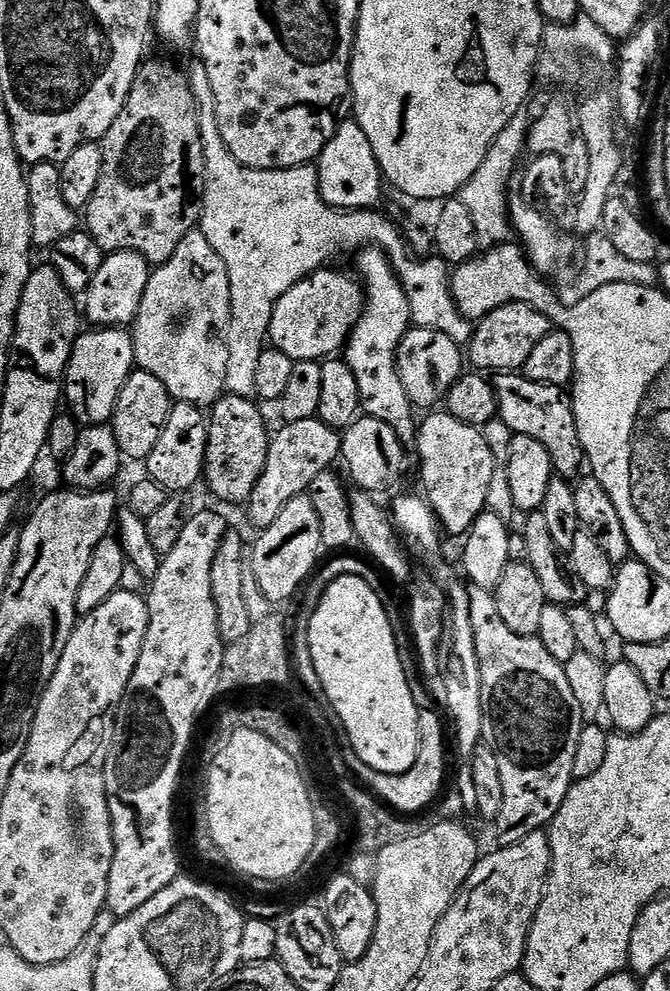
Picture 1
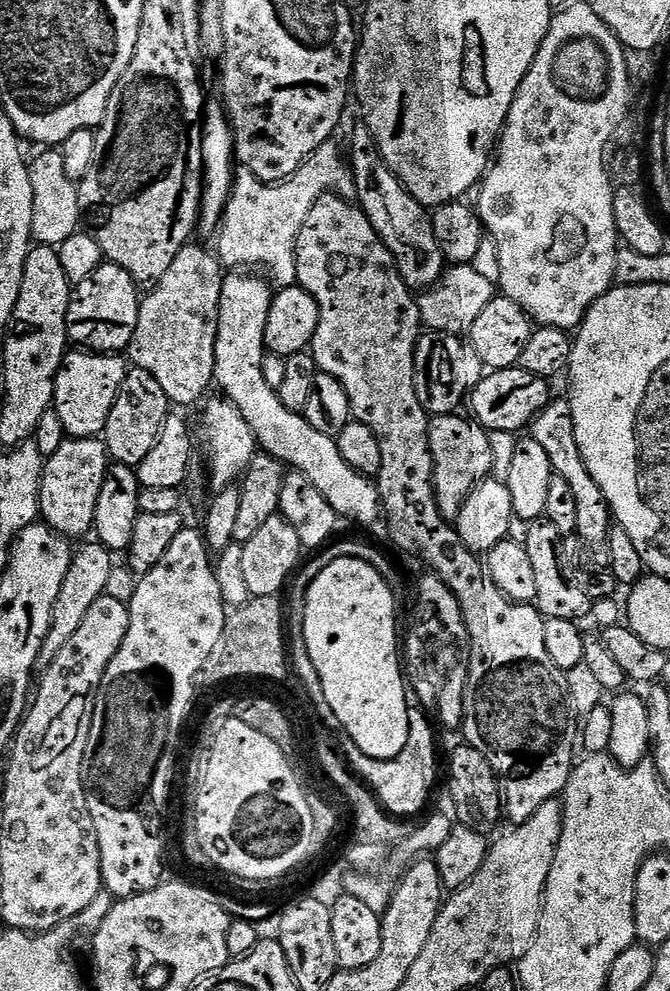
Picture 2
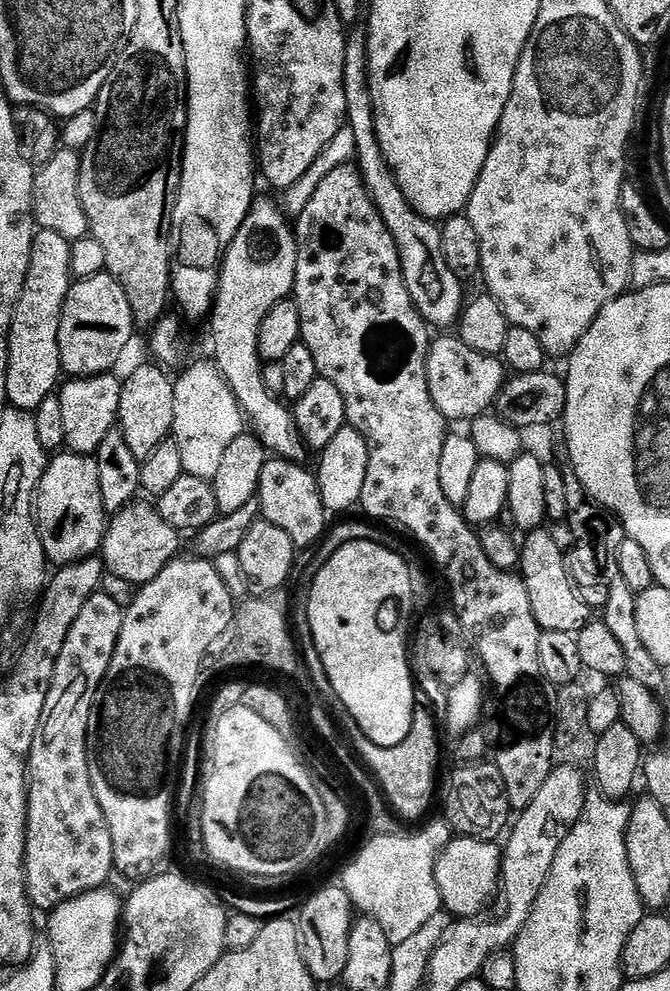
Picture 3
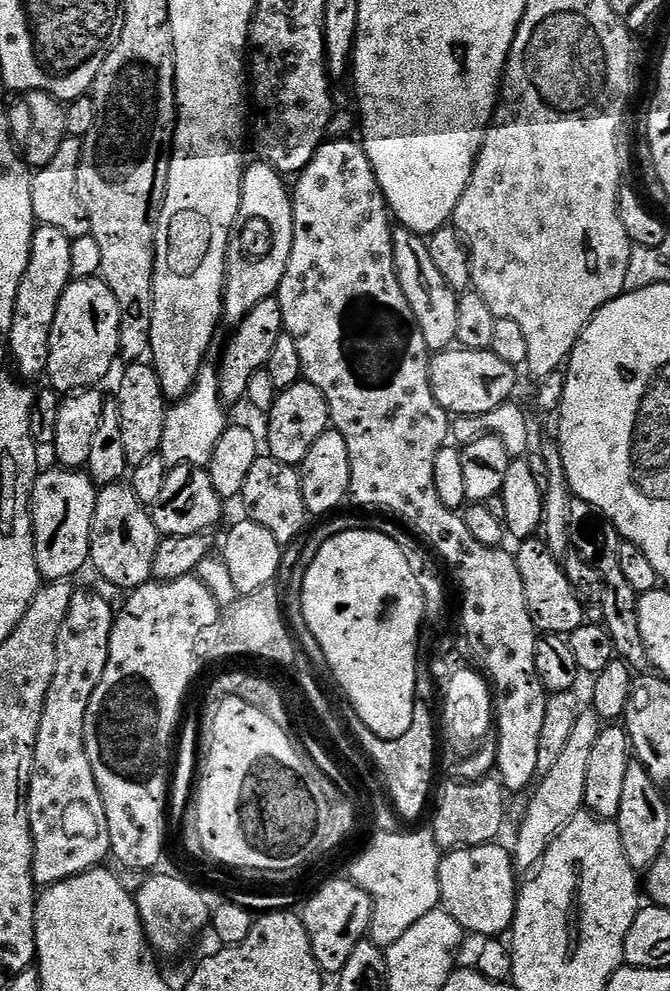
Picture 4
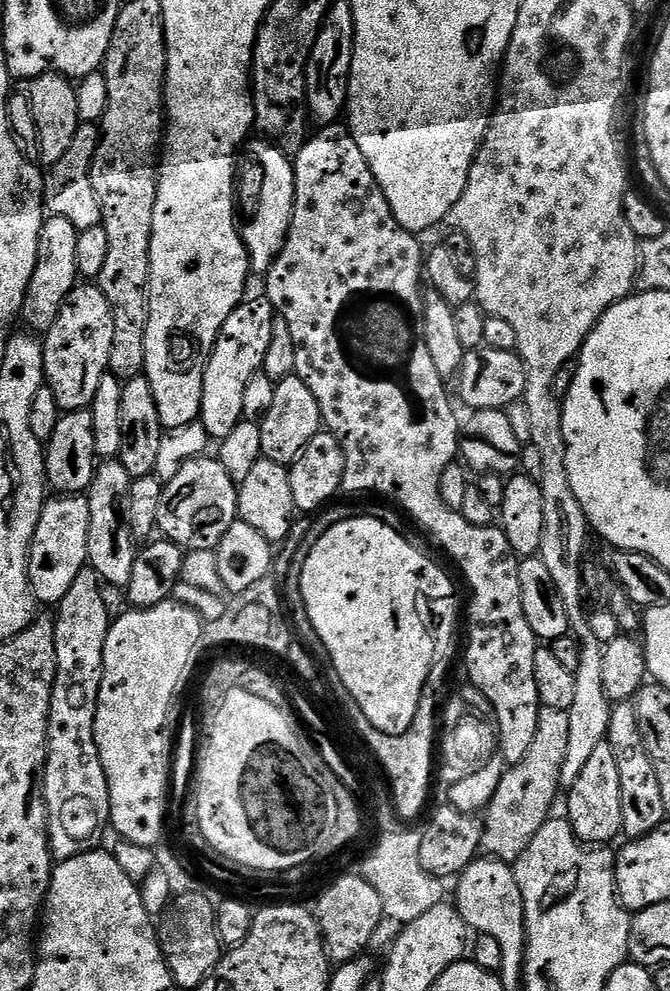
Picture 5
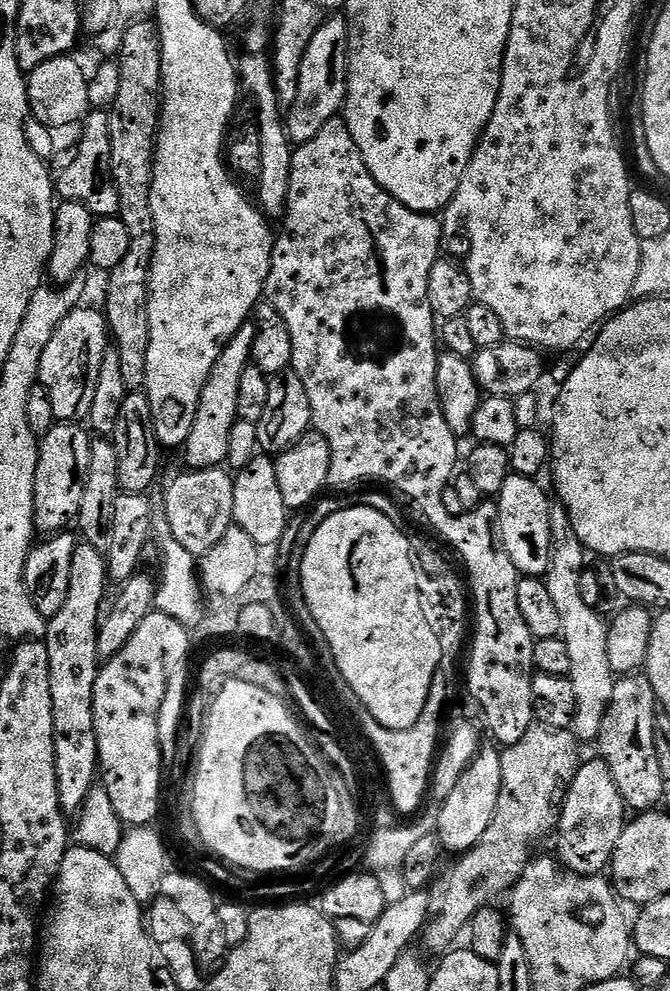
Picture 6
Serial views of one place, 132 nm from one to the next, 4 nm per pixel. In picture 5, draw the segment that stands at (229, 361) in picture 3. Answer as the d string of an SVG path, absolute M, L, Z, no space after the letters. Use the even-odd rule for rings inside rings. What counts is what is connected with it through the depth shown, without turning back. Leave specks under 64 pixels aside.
M256 138L256 149L251 155L260 163L260 172L264 177L260 180L260 197L256 200L256 213L253 214L252 221L248 225L243 225L242 235L248 251L249 269L253 273L266 274L278 258L292 225L296 197L294 182L296 166L290 159L289 153L264 138Z

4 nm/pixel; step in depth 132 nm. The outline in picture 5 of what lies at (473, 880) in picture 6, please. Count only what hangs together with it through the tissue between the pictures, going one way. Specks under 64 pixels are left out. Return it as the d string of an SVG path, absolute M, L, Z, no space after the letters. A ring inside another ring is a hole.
M541 707L538 714L538 734L534 734L534 743L526 750L522 762L511 765L505 771L494 798L489 802L482 816L484 826L483 851L489 857L505 862L514 862L534 842L534 834L553 815L552 803L556 795L562 792L560 771L562 762L566 762L566 746L570 739L570 718L567 712Z

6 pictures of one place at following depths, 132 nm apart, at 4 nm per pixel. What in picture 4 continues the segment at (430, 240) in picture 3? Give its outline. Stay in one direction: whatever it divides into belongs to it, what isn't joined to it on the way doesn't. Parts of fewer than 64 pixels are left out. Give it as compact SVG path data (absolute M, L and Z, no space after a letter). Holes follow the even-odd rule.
M396 226L392 229L392 245L402 294L406 294L406 302L410 302L410 310L414 310L418 330L422 330L422 338L426 338L429 353L444 352L456 344L458 293L450 287L446 278L442 278L438 266L434 266L434 258L430 258L428 241L425 237L410 231L409 228Z

